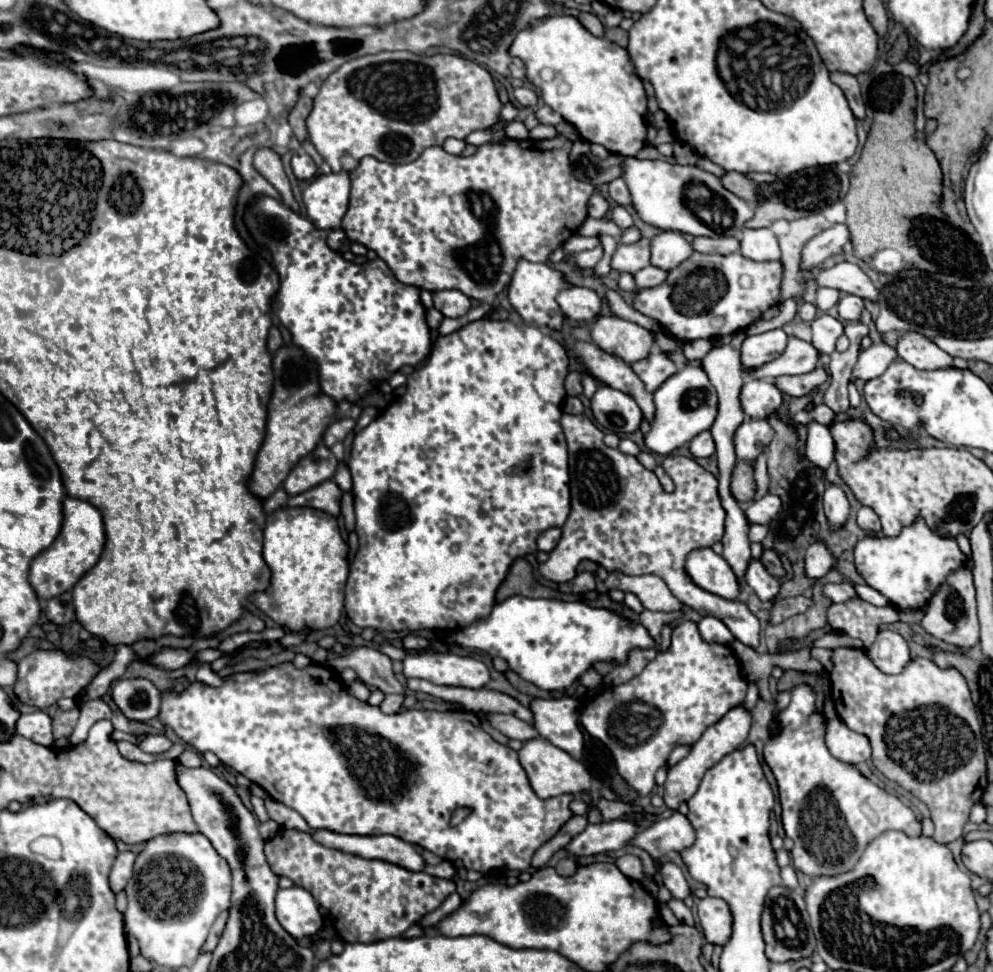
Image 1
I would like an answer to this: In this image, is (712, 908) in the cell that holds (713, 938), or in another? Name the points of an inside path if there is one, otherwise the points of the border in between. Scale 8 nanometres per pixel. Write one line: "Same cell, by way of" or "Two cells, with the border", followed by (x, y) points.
Same cell, by way of (712, 923)

